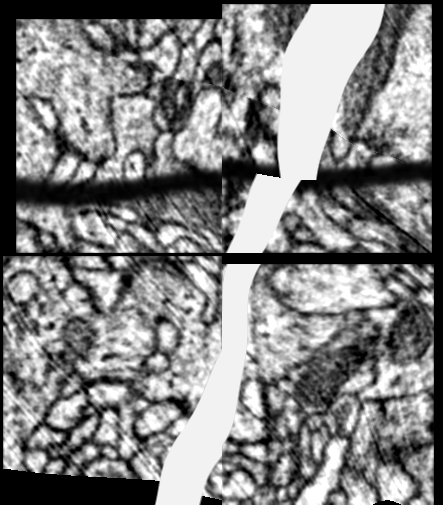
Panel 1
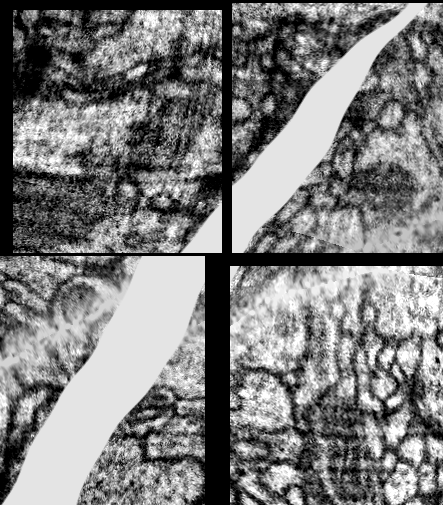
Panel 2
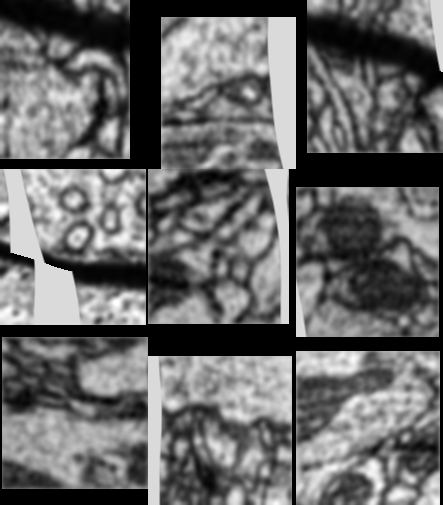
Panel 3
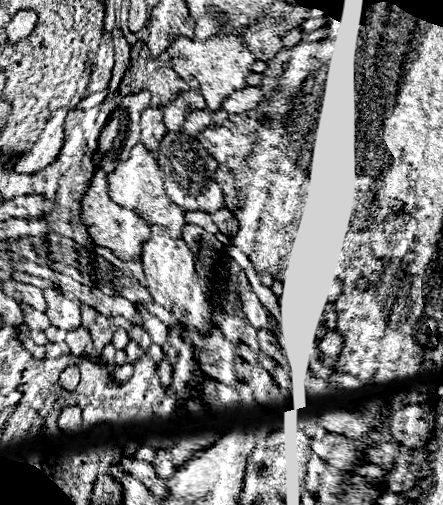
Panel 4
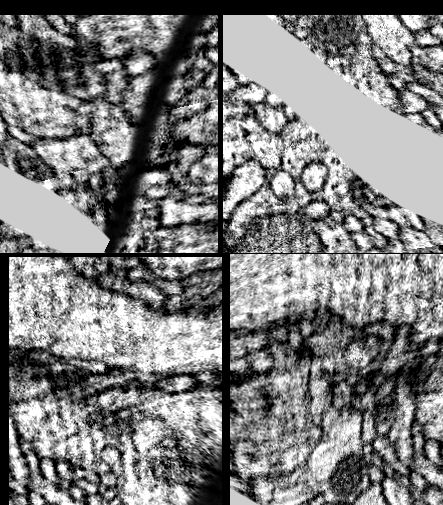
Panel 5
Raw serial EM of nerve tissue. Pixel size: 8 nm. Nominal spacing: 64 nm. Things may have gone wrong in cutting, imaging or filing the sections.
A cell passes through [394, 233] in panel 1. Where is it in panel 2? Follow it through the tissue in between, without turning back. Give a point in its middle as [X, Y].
[298, 199]

